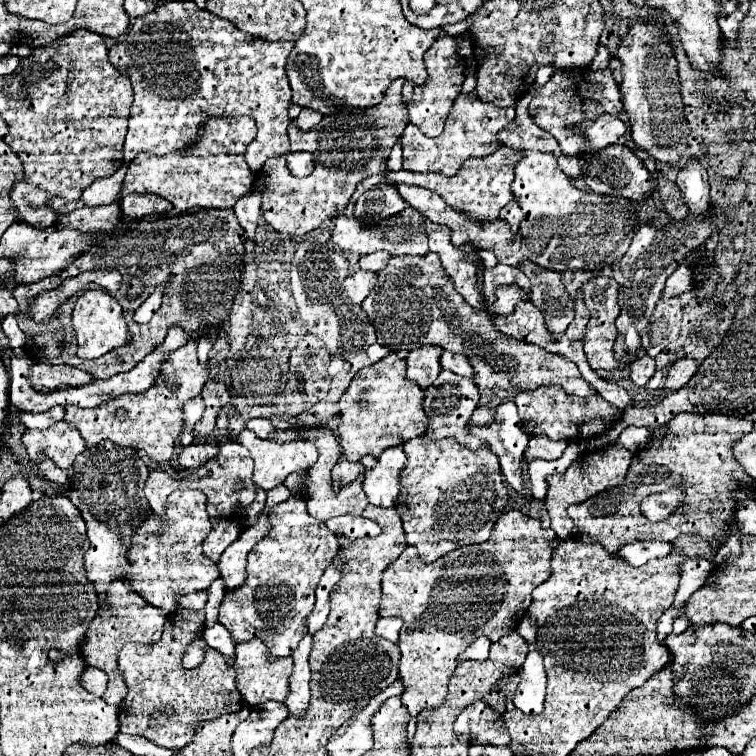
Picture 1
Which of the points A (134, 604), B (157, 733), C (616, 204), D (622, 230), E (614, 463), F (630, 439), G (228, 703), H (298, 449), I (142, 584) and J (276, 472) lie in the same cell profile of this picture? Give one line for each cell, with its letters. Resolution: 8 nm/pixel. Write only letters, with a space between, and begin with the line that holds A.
A
B G
C D
E
F
H J
I

